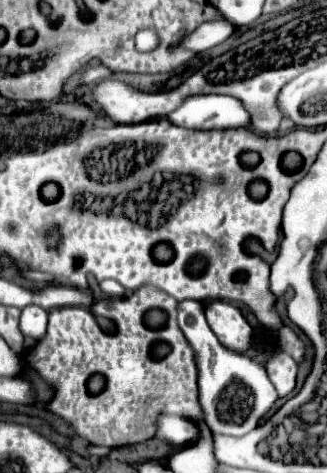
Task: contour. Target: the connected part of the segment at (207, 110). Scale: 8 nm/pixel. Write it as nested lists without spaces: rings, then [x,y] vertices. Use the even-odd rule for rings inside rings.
[[[192,95],[182,101],[182,105],[166,117],[170,123],[178,127],[192,127],[198,131],[210,129],[244,129],[252,125],[252,115],[242,107],[242,101],[228,95]]]

